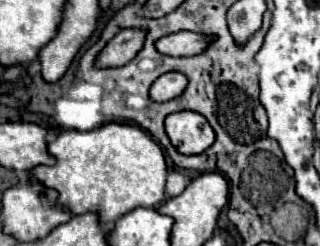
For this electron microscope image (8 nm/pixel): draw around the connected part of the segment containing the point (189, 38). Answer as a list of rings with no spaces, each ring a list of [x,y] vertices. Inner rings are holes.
[[[174,32],[156,40],[156,50],[166,56],[196,56],[206,50],[212,38],[198,32]]]

